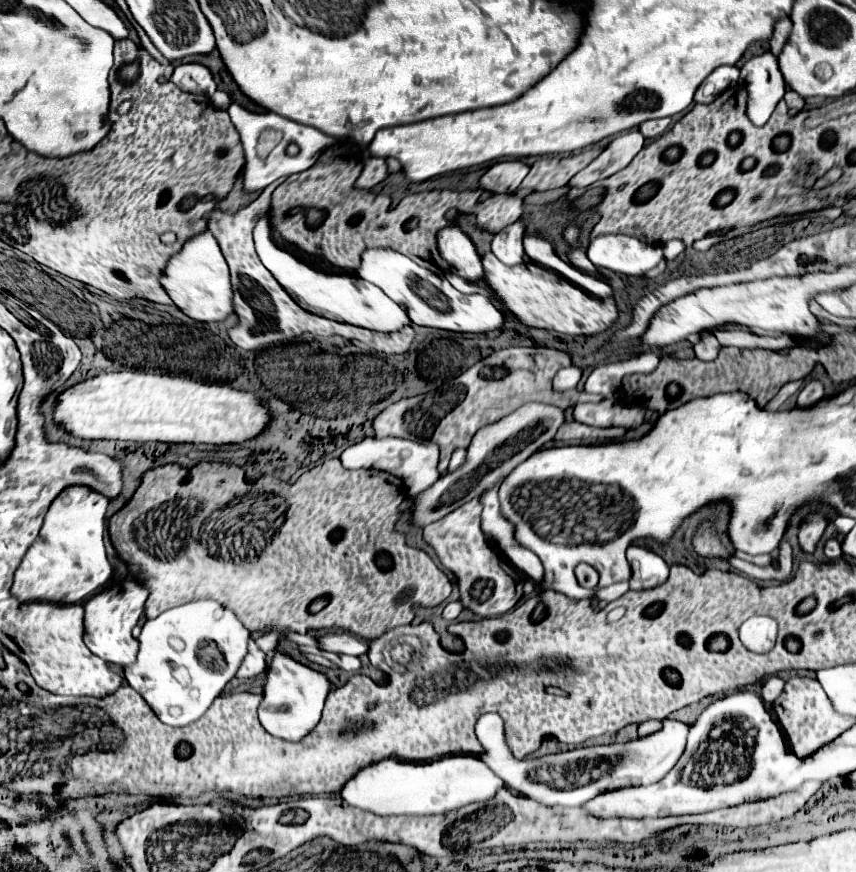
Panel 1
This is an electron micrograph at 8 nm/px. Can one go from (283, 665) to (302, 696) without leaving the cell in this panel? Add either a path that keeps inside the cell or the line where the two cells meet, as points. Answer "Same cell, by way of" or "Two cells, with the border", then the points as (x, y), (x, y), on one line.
Same cell, by way of (285, 673), (299, 697)

